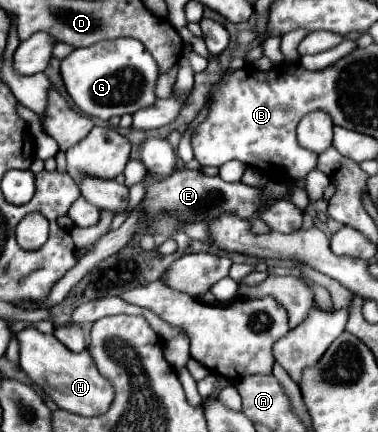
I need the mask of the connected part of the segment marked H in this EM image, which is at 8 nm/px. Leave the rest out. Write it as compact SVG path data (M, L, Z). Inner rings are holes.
M34 326L20 330L16 340L20 346L20 368L56 402L58 408L80 416L98 416L108 410L114 400L114 390L110 382L98 374L96 364L86 350L80 354L70 352L54 334L44 334Z

